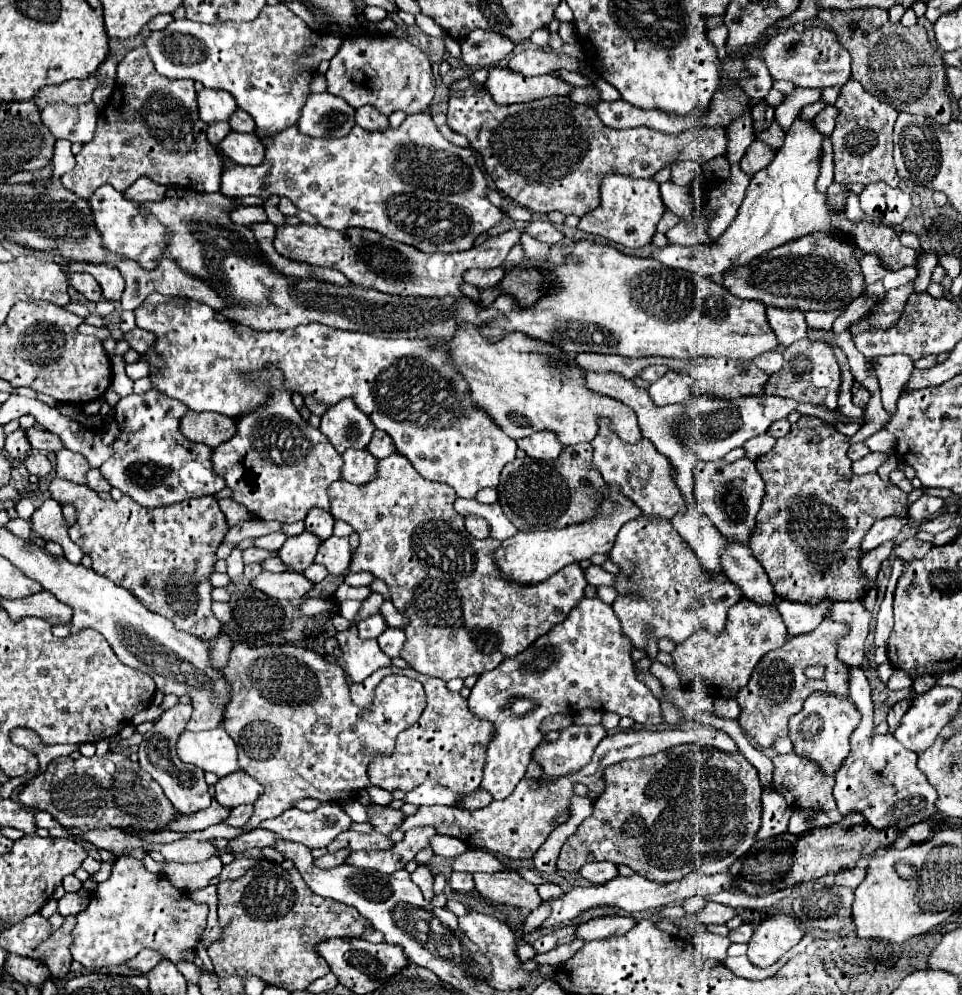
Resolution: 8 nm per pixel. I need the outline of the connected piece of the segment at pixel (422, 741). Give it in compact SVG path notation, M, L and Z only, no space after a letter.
M393 665L375 671L363 683L353 683L349 687L351 701L361 709L371 709L375 687L387 675L407 675L421 681L427 693L427 707L415 725L411 725L409 729L397 735L397 743L391 755L373 755L367 769L371 785L387 791L393 789L411 791L417 785L421 785L425 779L437 779L439 783L451 787L453 791L465 793L477 789L483 775L485 751L493 735L491 723L475 717L467 707L467 699L463 699L459 693L449 691L443 679L423 675L415 669L399 669Z

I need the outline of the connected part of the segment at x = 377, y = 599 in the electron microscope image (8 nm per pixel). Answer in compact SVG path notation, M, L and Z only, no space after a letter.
M373 593L369 599L365 599L363 601L363 607L361 607L361 611L357 613L357 621L361 621L361 619L367 619L367 617L371 617L371 615L375 615L375 613L379 613L379 607L383 605L383 597L379 595L379 593Z

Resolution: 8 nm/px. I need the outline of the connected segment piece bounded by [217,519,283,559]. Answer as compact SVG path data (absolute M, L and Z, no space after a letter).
M241 521L237 525L233 525L228 529L225 535L225 541L219 545L217 549L217 559L225 559L233 545L243 541L243 539L251 539L251 537L259 537L259 535L267 535L267 533L273 533L273 531L281 531L281 523L279 521L263 521L263 523L257 523L257 521Z

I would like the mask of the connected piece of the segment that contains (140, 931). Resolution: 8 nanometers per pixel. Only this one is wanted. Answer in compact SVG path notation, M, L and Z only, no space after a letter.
M119 857L113 863L111 877L105 883L97 885L97 889L91 893L87 909L77 913L75 917L77 917L77 925L73 929L75 941L71 945L71 953L73 953L73 959L87 969L127 963L145 947L151 947L163 953L165 959L171 959L173 963L177 963L183 959L181 953L185 949L195 947L197 939L201 937L207 923L207 905L195 903L187 893L171 887L171 883L163 875L149 873L143 861L133 857Z

